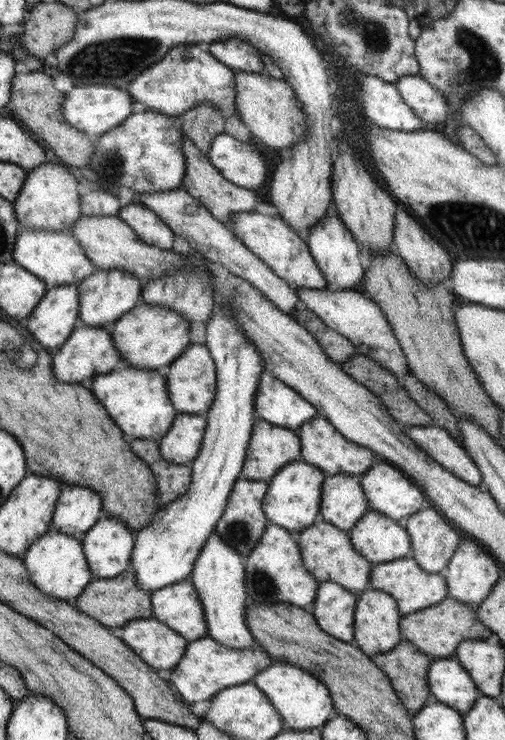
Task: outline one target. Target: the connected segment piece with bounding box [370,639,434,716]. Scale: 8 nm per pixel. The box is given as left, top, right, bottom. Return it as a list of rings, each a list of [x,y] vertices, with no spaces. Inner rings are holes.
[[[402,639],[394,649],[387,653],[370,656],[375,665],[386,671],[395,684],[396,692],[412,716],[419,713],[431,698],[428,680],[430,664],[434,658],[418,650],[411,642]]]

